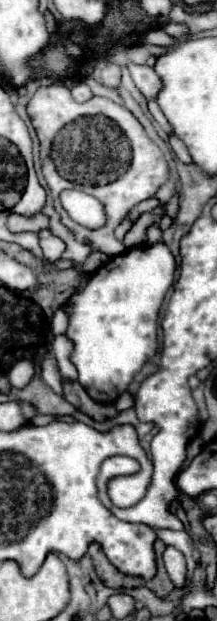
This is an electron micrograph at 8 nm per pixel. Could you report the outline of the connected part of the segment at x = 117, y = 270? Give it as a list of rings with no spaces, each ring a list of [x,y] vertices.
[[[164,242],[152,244],[152,246],[136,246],[130,248],[114,258],[110,258],[104,266],[100,266],[84,292],[72,294],[68,300],[68,314],[70,314],[70,326],[66,330],[66,336],[74,340],[74,364],[78,368],[78,380],[86,388],[86,392],[104,404],[116,402],[116,398],[128,388],[134,374],[140,372],[140,368],[146,364],[146,360],[152,358],[152,354],[158,348],[156,332],[158,332],[158,312],[162,306],[162,300],[168,292],[168,288],[174,282],[174,270],[176,262],[170,252],[170,248]]]

